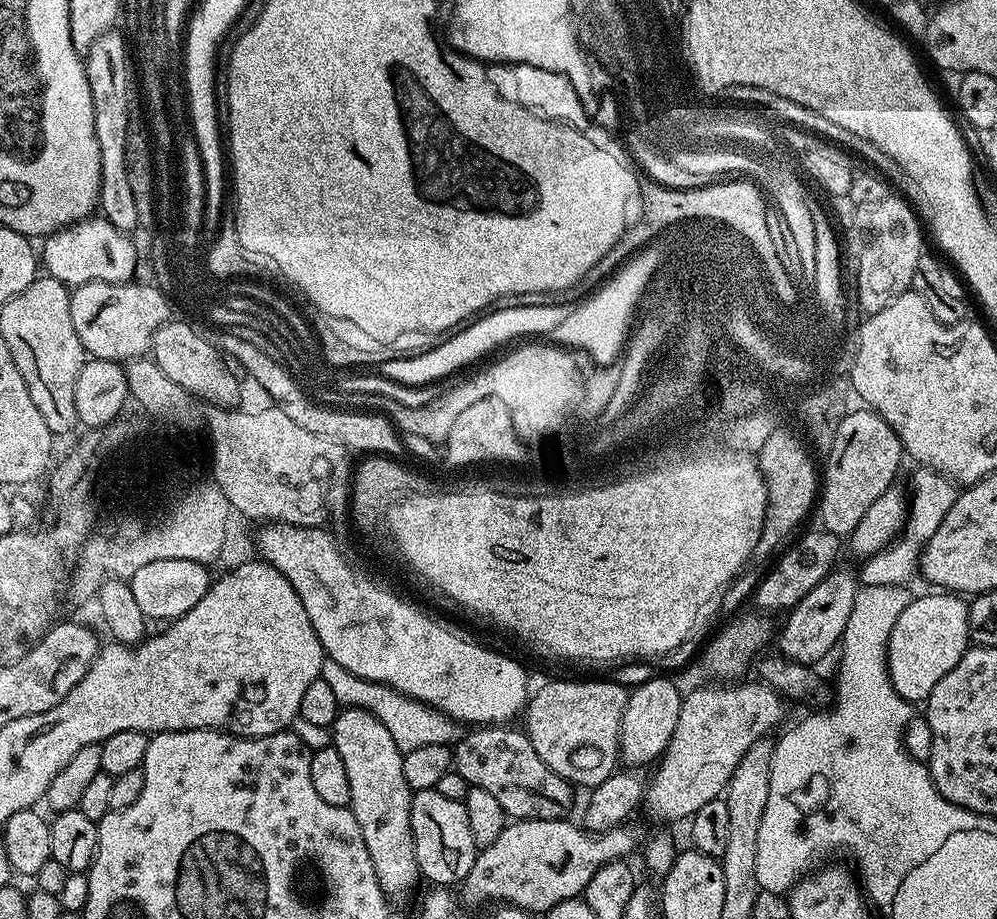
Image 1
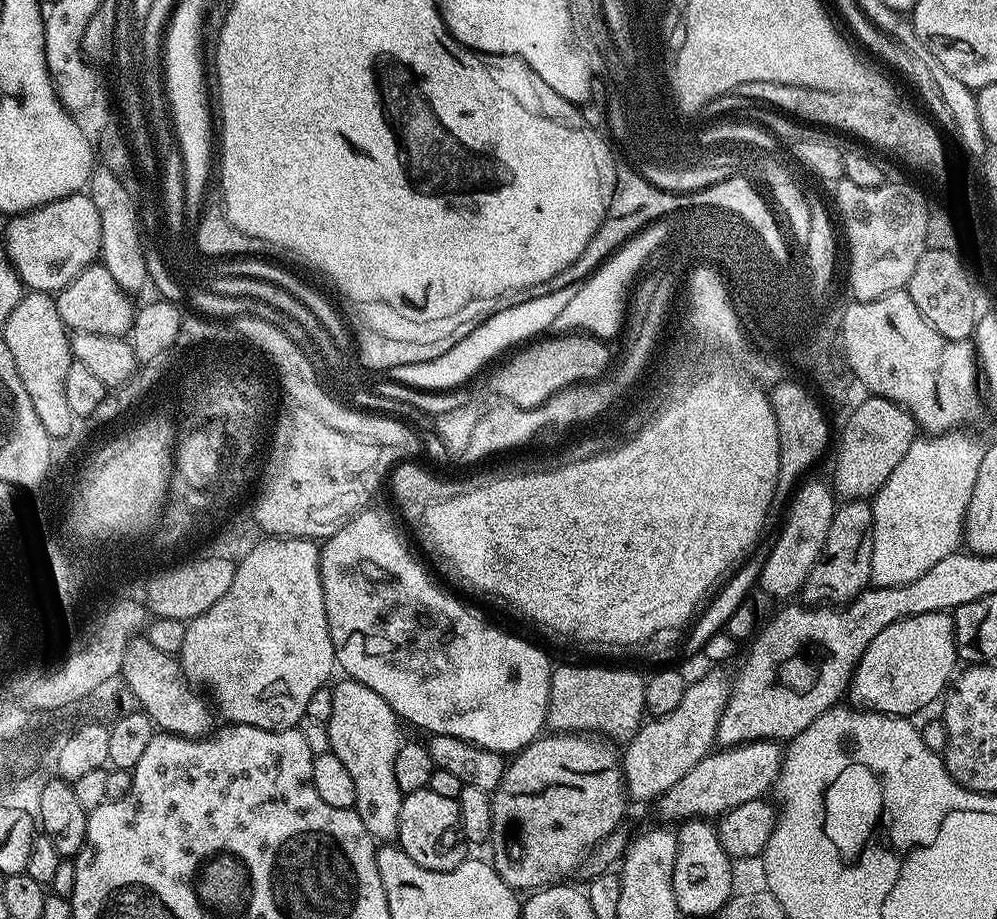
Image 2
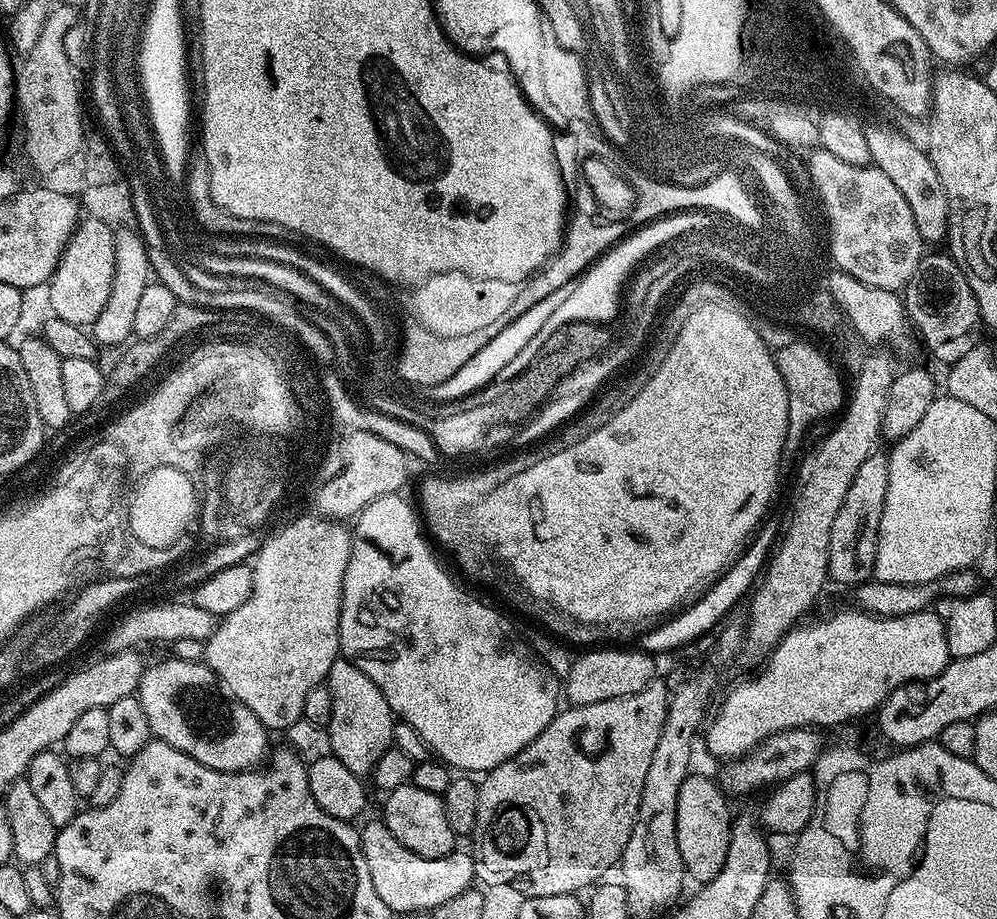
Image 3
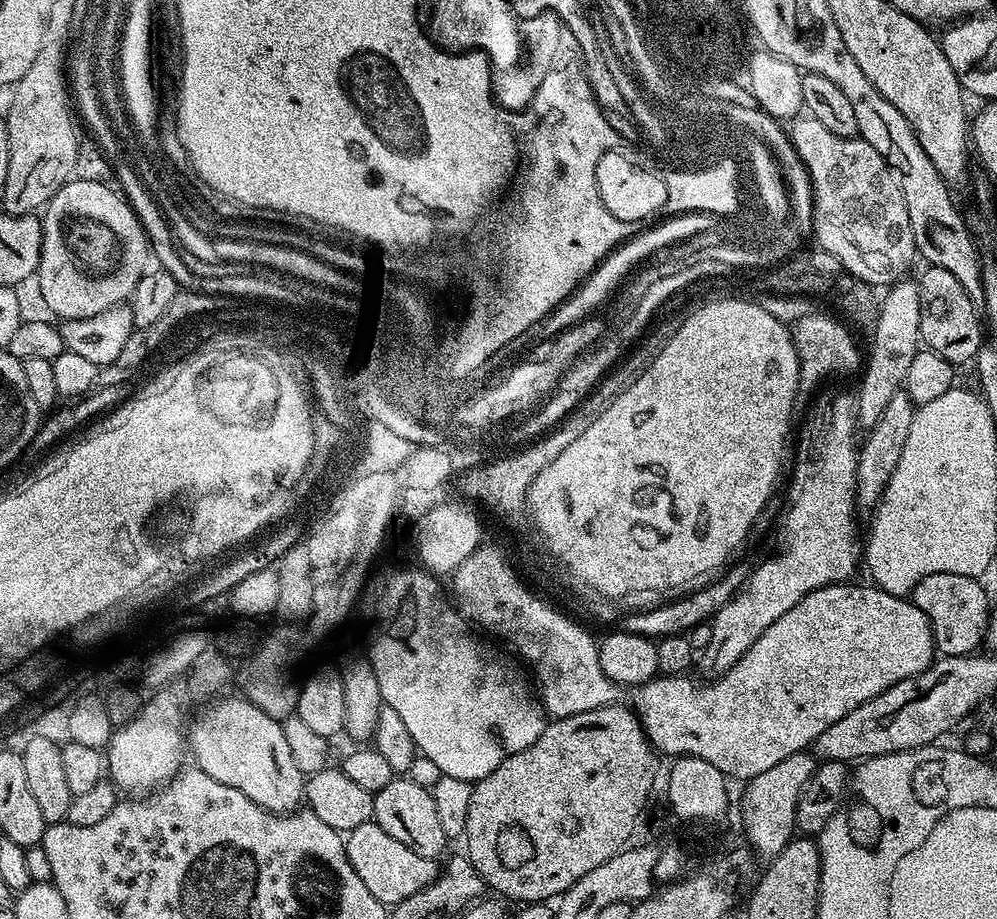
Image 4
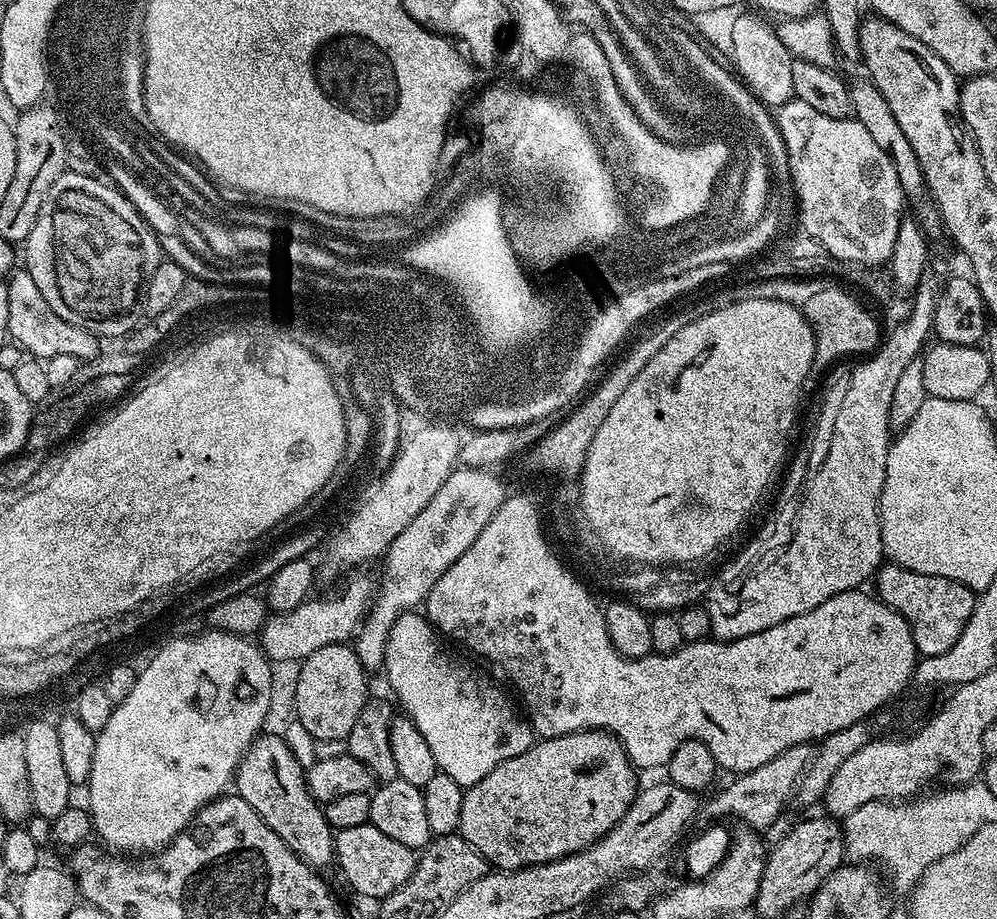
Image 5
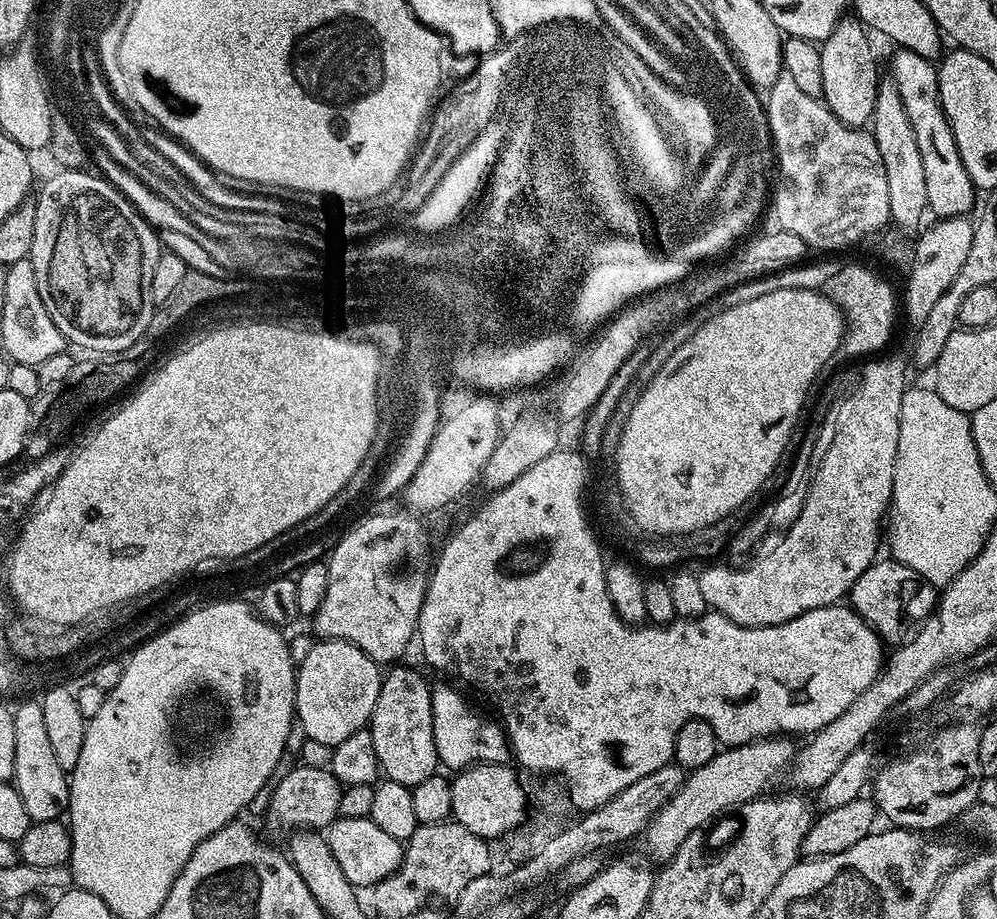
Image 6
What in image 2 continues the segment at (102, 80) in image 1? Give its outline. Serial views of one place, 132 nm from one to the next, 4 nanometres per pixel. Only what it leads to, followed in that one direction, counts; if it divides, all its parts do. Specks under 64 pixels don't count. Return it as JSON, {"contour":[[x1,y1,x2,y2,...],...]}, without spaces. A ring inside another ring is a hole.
{"contour":[[96,166,86,185,87,195,92,197,94,207,98,209,98,222,102,222,102,246,100,260,106,270,110,270,114,282,124,292,135,294,143,284,149,283,144,257,146,245,142,235,141,213,132,201,129,185,122,183,107,166]]}

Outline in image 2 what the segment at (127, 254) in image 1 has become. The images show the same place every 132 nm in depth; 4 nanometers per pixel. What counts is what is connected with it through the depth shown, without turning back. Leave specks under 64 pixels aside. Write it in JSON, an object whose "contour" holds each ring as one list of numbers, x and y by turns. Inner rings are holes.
{"contour":[[87,194,58,198,32,212,13,215,9,220,12,221,4,232,2,246,8,251,8,260,25,289,59,294,82,270,100,260,102,222,98,222,98,209]]}

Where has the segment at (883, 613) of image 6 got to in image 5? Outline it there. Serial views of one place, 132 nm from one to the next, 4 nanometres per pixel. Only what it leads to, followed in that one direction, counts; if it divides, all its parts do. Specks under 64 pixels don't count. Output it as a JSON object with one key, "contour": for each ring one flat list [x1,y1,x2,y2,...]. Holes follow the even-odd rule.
{"contour":[[891,562,885,563,874,577,875,595,890,610,902,614,914,634,914,646,921,657,946,654,958,638,962,638,962,630,966,630,966,622,970,622,970,614,974,614,977,593,967,588,962,582,954,582,950,578,918,574,906,570]]}

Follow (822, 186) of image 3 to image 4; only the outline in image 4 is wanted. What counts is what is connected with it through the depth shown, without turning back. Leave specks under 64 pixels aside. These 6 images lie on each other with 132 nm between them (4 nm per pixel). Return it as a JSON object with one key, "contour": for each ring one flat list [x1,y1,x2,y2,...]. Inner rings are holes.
{"contour":[[801,114,791,121,790,135,796,153,808,167,812,179,812,226,815,243,827,246,830,254,838,258,841,269,847,275,857,276,867,284,891,286,905,279,909,275,908,267,918,260,914,230,910,230,910,213,906,210,906,198,900,189,900,182,882,154,878,154,878,150,874,150,870,142,856,136,830,134,830,130,822,126,822,122,807,114]]}

